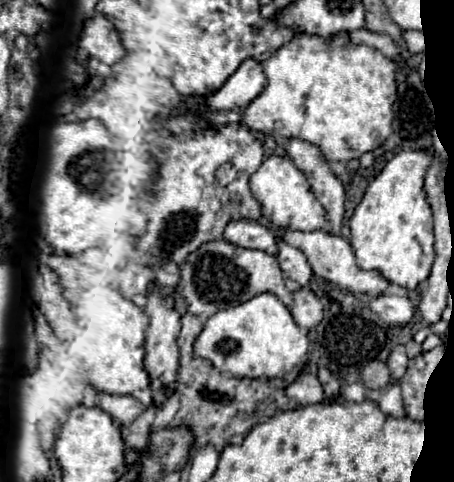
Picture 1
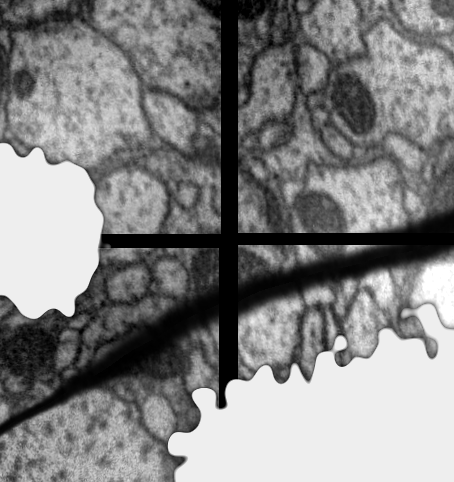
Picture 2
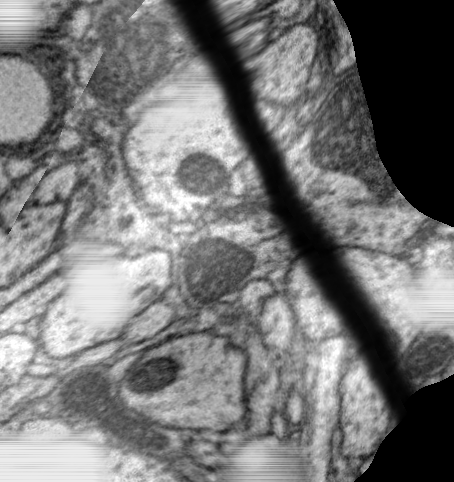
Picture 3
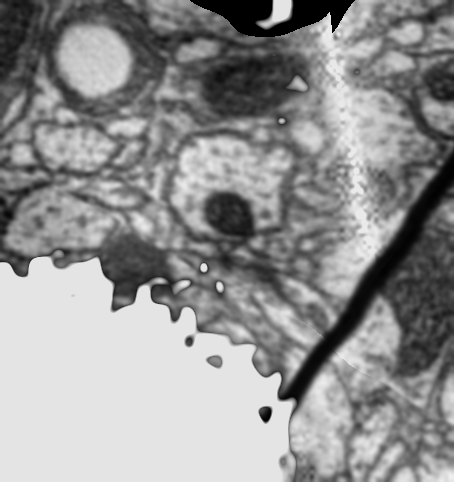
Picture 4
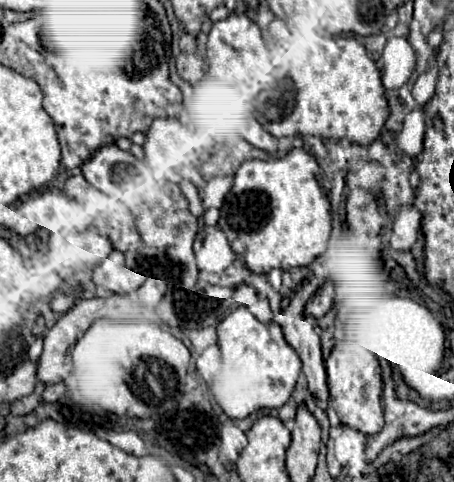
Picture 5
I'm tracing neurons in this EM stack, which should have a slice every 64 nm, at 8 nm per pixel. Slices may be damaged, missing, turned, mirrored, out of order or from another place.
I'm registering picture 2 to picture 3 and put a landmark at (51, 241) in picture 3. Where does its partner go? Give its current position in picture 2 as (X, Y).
(347, 314)

